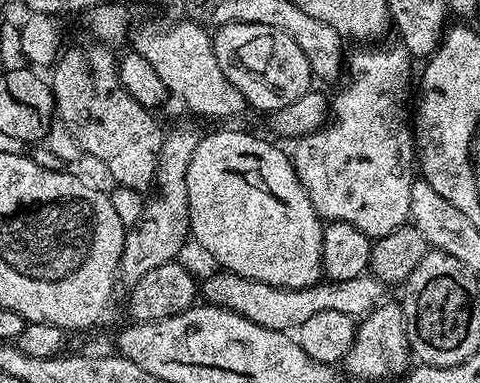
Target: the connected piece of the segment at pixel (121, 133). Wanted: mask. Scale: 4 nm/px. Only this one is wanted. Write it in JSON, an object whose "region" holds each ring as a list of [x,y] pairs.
{"region":[[[91,39],[84,45],[68,44],[60,52],[58,61],[53,66],[49,84],[51,93],[55,96],[55,112],[58,120],[63,120],[63,125],[75,136],[75,141],[87,153],[92,153],[101,164],[107,168],[109,176],[115,180],[116,186],[124,185],[130,189],[147,191],[152,188],[155,179],[155,163],[157,154],[163,146],[165,129],[155,122],[156,114],[146,109],[121,83],[119,78],[119,63],[114,53],[108,46]]]}

